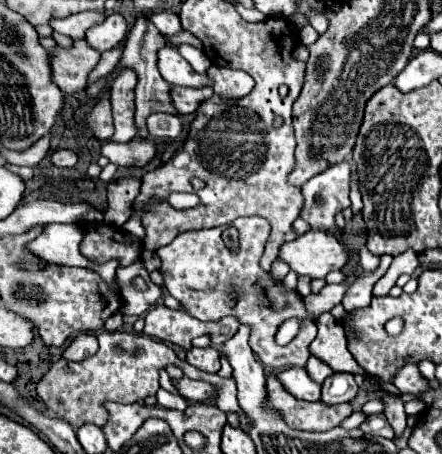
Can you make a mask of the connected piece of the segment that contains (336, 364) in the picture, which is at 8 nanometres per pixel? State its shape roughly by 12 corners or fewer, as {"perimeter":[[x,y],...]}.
{"perimeter":[[319,315],[311,353],[333,371],[363,373],[349,353],[345,329]]}

